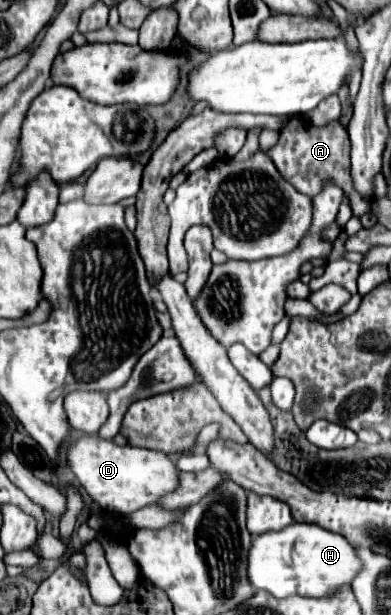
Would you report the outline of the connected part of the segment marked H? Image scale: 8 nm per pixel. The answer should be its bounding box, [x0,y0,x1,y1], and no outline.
[248,523,360,599]

